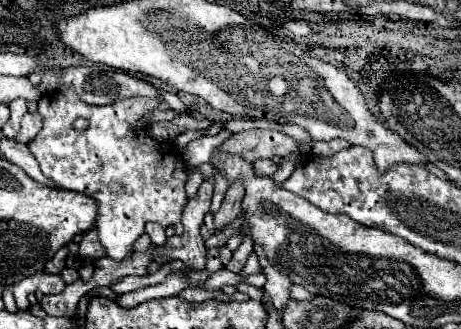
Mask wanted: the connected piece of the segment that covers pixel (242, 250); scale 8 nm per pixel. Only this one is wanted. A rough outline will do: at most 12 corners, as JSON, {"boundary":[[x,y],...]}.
{"boundary":[[245,225],[243,241],[225,266],[240,273],[253,250]]}

